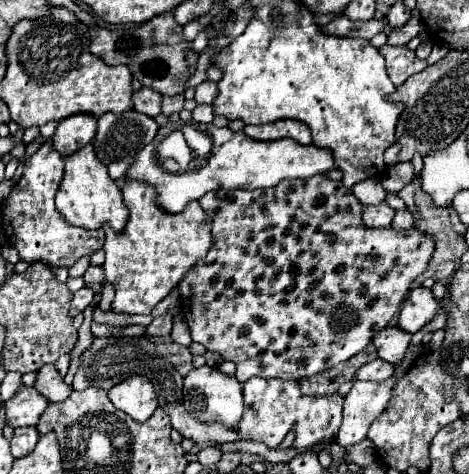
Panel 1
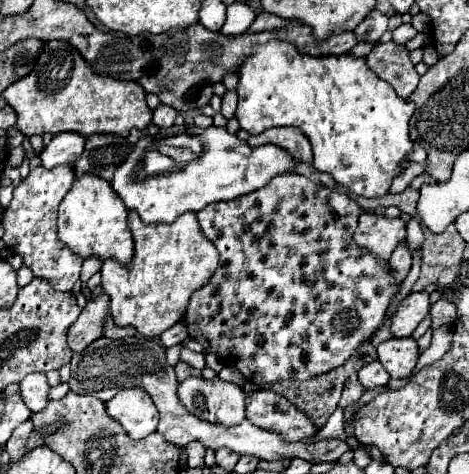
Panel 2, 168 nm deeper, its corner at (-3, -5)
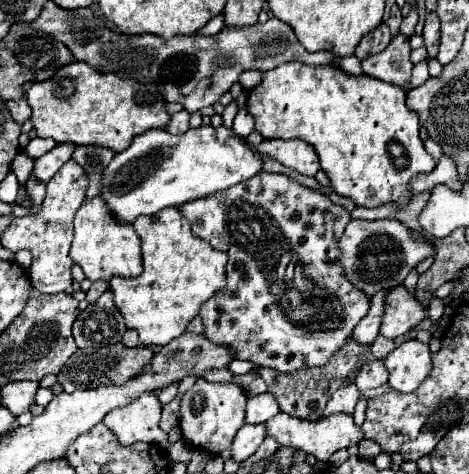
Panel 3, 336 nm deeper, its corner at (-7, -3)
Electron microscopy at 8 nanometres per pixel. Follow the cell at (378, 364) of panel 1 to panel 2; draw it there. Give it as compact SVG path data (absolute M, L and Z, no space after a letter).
M372 361L368 365L364 365L358 371L358 381L364 389L376 389L376 387L384 387L388 383L388 373L384 373L384 367L380 365L380 361Z

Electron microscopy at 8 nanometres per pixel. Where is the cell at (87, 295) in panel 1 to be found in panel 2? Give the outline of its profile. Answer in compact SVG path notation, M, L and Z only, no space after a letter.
M106 293L86 303L76 323L68 329L68 347L72 351L86 349L92 341L104 337L104 321L110 315L110 299Z

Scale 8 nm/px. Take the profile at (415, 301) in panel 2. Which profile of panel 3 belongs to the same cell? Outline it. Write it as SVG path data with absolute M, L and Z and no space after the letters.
M398 285L386 297L386 311L382 317L380 333L388 339L396 339L420 325L424 317L426 311L422 303L404 285Z

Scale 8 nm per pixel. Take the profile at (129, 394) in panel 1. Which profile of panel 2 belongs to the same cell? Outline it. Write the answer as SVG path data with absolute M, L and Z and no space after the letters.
M122 389L106 403L106 413L118 421L132 439L144 439L158 425L158 409L146 393Z

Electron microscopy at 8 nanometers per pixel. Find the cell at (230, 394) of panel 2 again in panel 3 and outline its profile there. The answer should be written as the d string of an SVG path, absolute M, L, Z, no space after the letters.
M196 379L192 389L188 389L180 401L180 427L184 439L212 455L230 449L236 431L244 425L246 399L244 389L236 383L208 383L204 379Z

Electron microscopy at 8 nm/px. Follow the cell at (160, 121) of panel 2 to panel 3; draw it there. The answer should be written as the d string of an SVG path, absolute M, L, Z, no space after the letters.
M180 111L180 113L174 113L170 117L170 123L164 127L168 133L184 133L188 131L188 119L190 119L190 113L188 111Z

